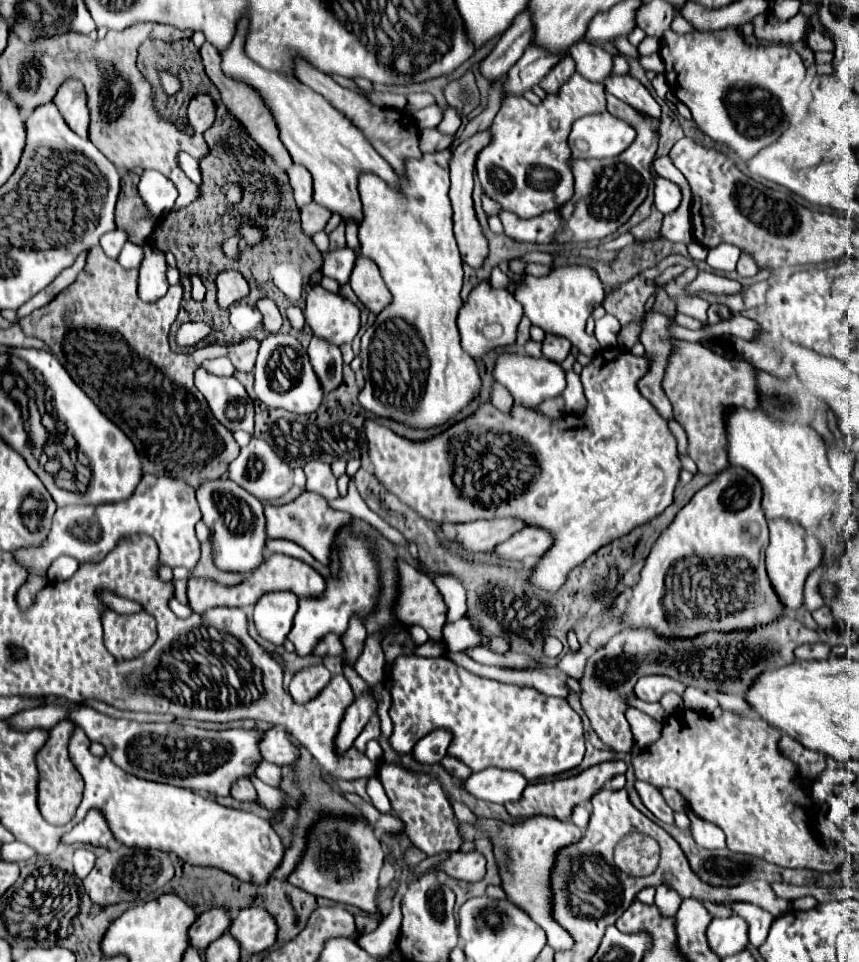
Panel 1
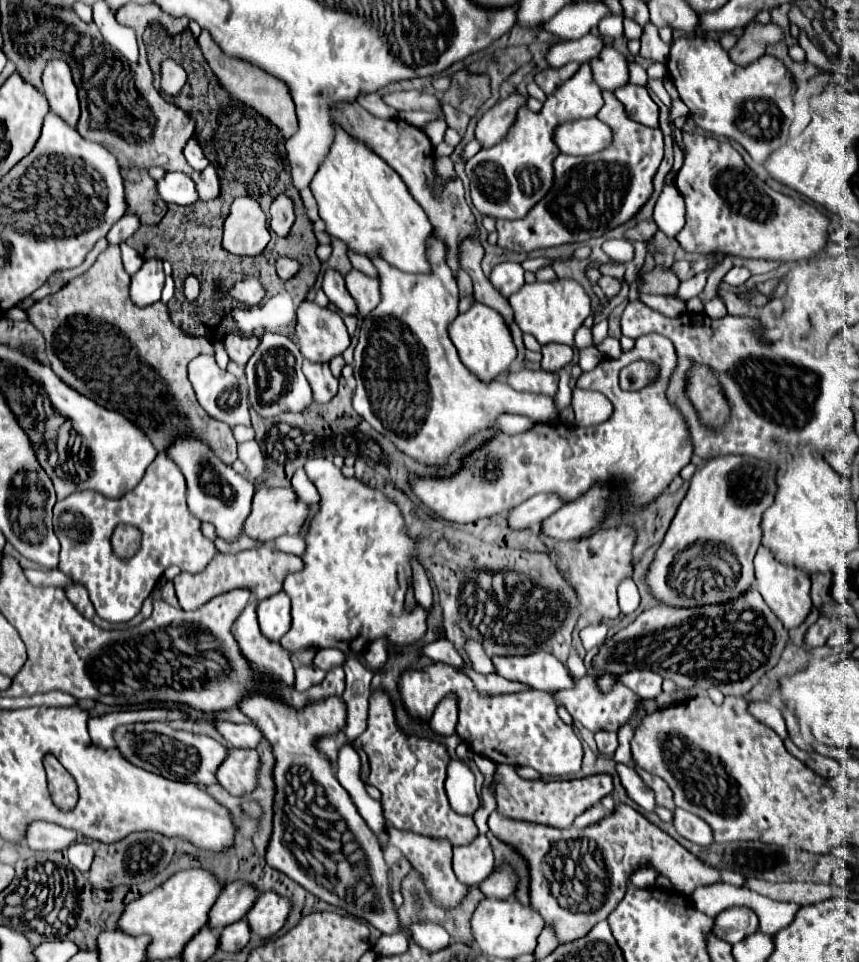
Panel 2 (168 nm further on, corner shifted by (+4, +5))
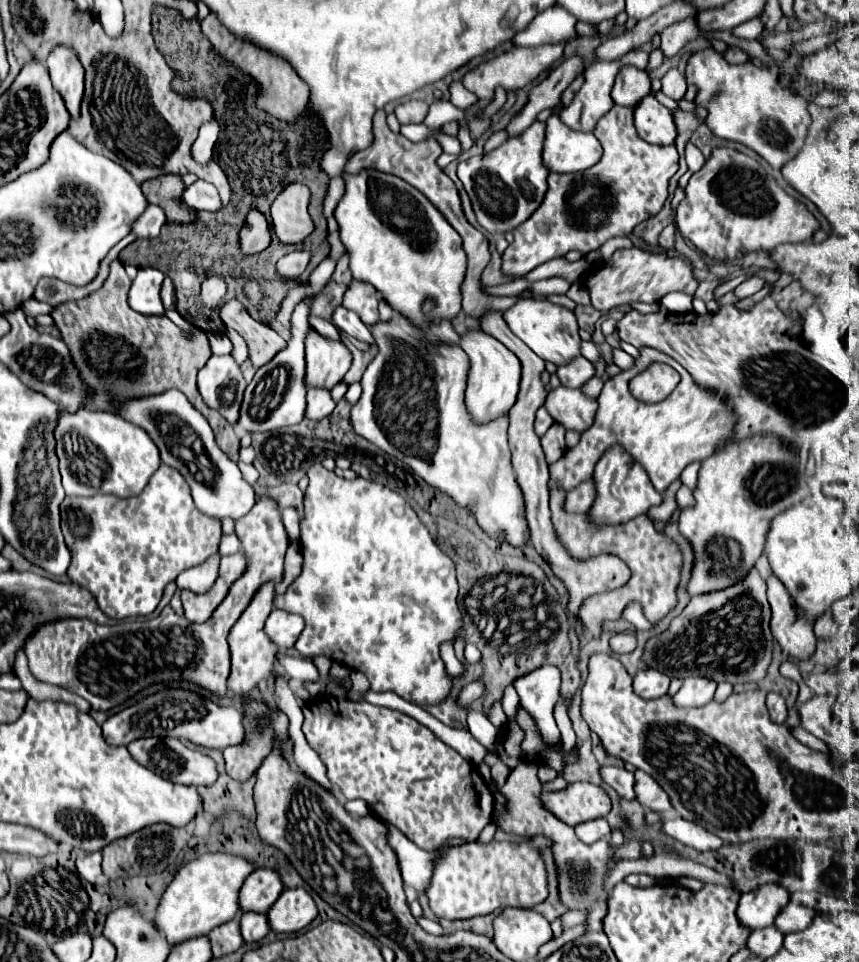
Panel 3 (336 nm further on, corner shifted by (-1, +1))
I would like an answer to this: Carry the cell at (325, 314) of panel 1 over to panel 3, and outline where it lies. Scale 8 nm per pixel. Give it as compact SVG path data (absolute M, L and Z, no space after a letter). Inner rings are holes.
M310 330L306 336L306 376L308 388L320 386L332 390L348 372L352 354L342 342L332 342Z

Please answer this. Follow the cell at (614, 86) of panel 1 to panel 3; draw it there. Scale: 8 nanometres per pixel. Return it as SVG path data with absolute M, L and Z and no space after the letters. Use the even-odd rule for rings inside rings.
M648 94L634 108L634 124L640 138L656 146L670 146L678 136L672 112L664 108L652 94Z

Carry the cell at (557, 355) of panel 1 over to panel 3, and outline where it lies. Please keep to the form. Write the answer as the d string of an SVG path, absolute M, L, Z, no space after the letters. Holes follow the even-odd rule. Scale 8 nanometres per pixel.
M578 356L570 364L560 366L556 374L566 388L582 388L596 374L596 370L592 362L588 362L584 356Z

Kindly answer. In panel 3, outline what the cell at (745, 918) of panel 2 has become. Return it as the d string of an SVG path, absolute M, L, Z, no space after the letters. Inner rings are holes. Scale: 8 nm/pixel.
M768 884L758 886L756 890L742 894L738 904L738 918L744 926L756 930L764 926L772 926L776 914L790 902L790 892L784 886Z

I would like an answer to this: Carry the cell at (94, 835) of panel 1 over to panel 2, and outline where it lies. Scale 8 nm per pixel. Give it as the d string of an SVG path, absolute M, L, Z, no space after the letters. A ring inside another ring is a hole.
M33 822L27 828L27 846L41 852L69 848L73 842L77 842L77 838L79 834L75 830L67 830L51 822Z

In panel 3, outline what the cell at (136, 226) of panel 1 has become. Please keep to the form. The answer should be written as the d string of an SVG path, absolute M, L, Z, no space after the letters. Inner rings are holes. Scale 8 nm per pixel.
M176 174L158 176L158 178L142 184L142 192L148 198L148 202L164 208L168 222L176 222L176 224L196 220L196 212L182 202L182 190L184 188L186 188L186 184Z

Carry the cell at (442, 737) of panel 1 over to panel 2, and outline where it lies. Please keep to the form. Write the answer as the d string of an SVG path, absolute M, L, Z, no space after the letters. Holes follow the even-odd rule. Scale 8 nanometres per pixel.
M447 696L435 710L435 714L429 720L431 730L437 736L451 736L455 732L455 724L457 724L457 702L455 696Z

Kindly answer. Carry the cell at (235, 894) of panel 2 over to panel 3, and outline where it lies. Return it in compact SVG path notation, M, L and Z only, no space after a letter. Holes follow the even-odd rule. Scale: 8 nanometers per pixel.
M258 868L246 878L240 890L240 908L242 912L266 912L278 900L282 890L284 884L276 870Z

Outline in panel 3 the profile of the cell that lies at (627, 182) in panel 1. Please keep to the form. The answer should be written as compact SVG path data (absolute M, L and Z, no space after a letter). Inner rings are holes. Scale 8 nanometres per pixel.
M614 106L594 128L604 148L602 160L580 174L550 174L548 192L540 208L514 230L514 242L502 254L502 272L522 278L536 266L564 256L570 250L584 254L598 250L606 240L628 236L634 226L656 216L666 198L670 178L678 172L674 146L652 146L634 128L632 110Z

